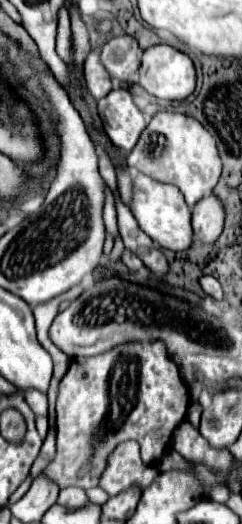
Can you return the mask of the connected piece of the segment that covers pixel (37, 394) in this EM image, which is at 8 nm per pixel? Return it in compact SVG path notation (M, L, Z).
M28 388L24 390L24 400L28 402L28 406L32 408L34 414L46 414L48 412L48 400L46 394L36 390L36 388Z

